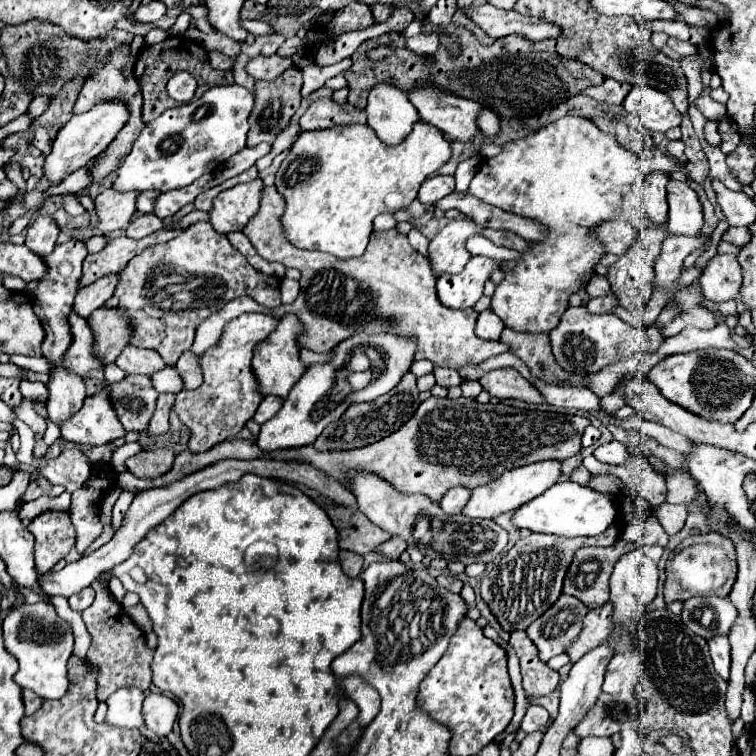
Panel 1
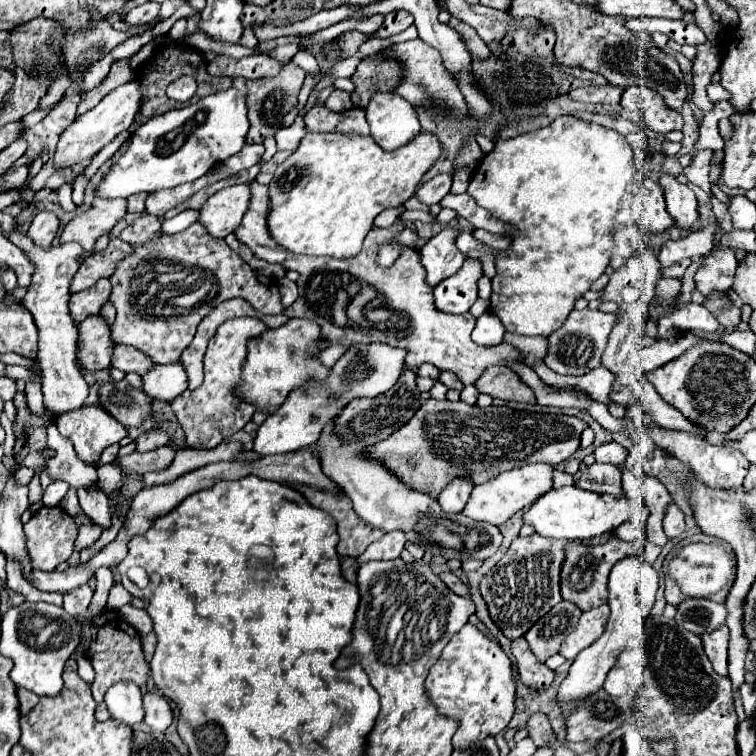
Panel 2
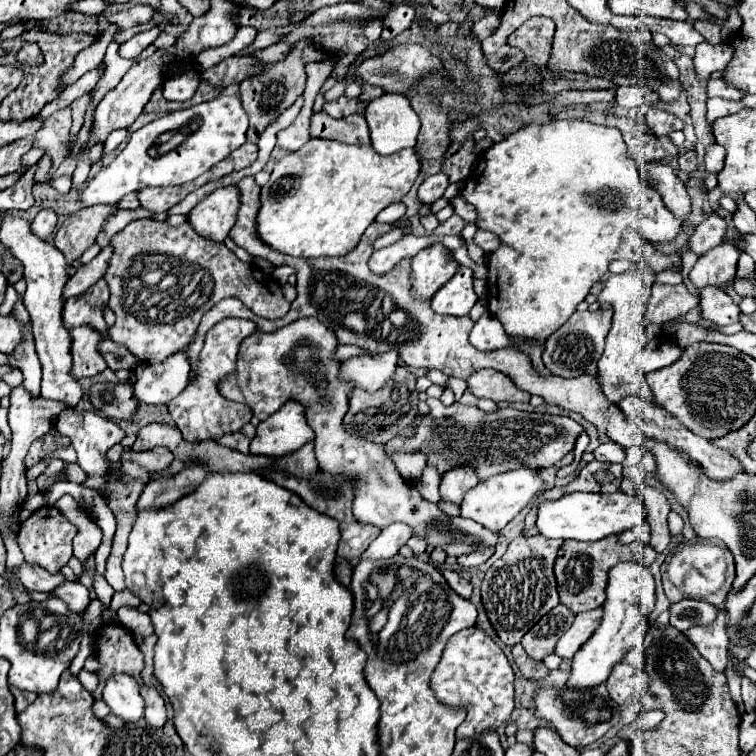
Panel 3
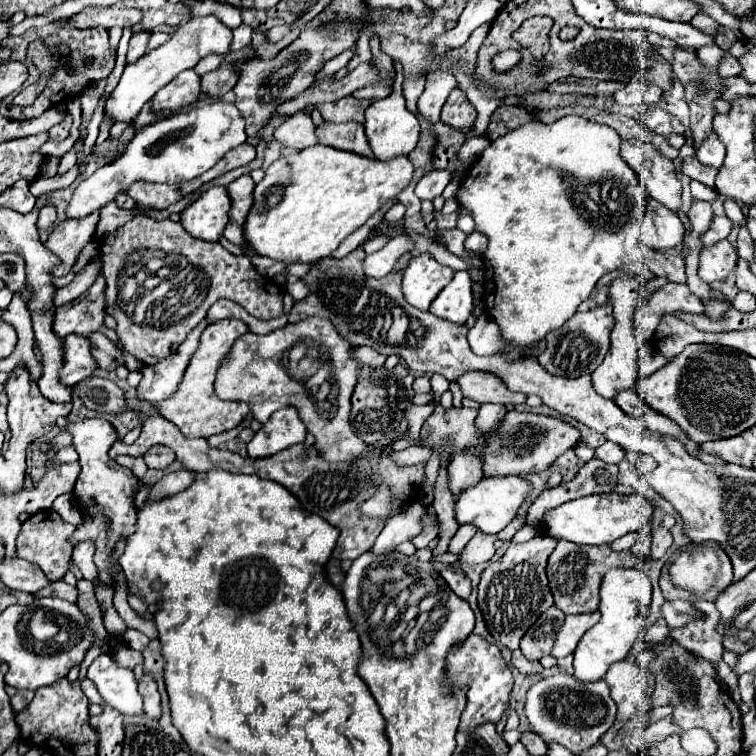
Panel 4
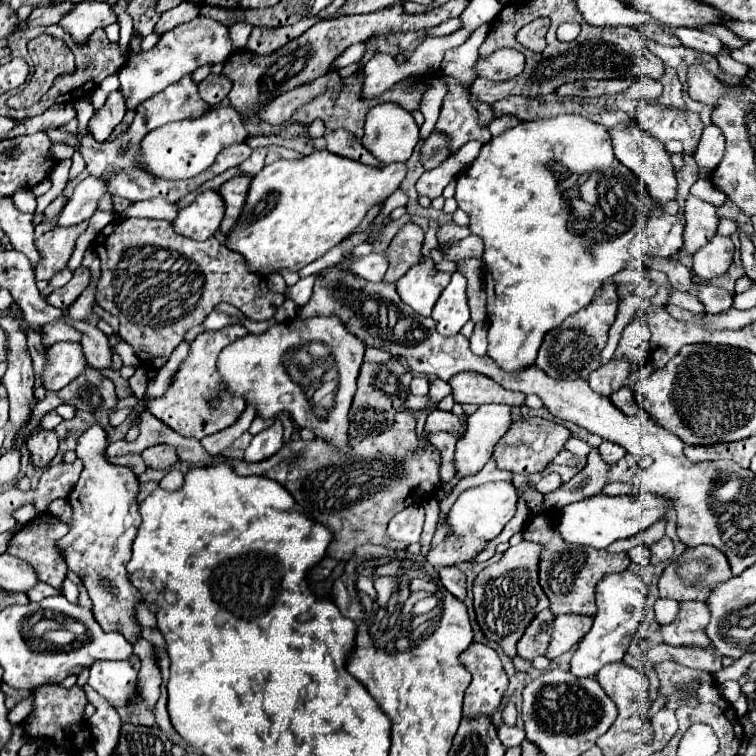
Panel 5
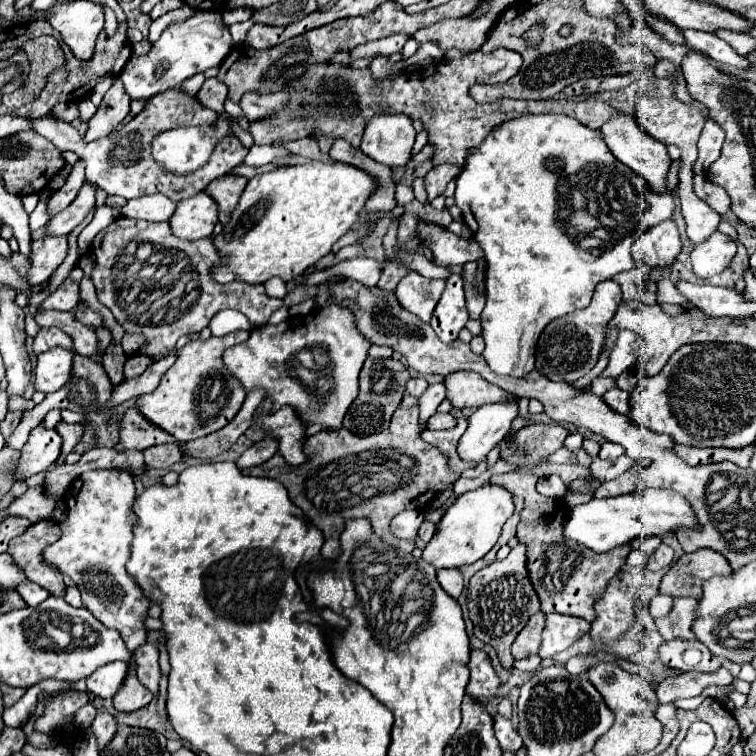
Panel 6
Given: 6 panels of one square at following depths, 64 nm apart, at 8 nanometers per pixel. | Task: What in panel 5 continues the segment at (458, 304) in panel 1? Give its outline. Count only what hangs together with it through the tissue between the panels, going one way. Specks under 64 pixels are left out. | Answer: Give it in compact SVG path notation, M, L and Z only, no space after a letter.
M460 272L452 274L450 284L444 288L432 310L432 318L442 336L458 334L470 320L470 310L466 304L466 278Z

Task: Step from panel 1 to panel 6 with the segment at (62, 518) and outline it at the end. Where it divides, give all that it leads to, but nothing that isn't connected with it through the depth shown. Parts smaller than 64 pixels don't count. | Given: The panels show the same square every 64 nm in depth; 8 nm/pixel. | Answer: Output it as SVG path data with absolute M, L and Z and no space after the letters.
M44 520L30 526L22 536L16 536L8 546L8 554L14 558L14 564L26 574L28 580L46 588L50 596L64 596L66 586L62 574L40 562L40 550L56 542L56 538L60 538L58 524L54 520Z

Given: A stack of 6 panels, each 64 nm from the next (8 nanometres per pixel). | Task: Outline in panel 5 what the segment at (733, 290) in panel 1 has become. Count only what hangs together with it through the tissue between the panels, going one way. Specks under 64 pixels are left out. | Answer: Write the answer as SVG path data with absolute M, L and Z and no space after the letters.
M716 234L716 238L712 238L712 242L702 246L694 254L694 274L700 280L718 278L730 268L732 256L734 256L732 240L728 236Z

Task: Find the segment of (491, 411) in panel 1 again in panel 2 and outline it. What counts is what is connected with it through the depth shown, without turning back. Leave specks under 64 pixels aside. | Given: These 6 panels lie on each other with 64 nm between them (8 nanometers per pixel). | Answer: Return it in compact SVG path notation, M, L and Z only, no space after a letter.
M430 398L406 426L370 448L370 456L376 456L390 466L402 482L438 498L440 490L452 478L466 476L472 478L474 484L484 484L500 472L524 464L544 462L556 466L578 450L584 428L586 422L574 416L520 412L508 406L480 408L462 400L448 402Z

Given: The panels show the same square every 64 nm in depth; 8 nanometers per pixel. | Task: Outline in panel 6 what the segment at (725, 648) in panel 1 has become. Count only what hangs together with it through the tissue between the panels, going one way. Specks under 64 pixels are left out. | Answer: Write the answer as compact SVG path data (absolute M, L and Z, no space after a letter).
M674 598L672 610L670 614L666 614L664 618L656 618L656 626L658 632L662 634L662 638L674 640L674 638L682 638L682 640L694 640L696 636L692 634L690 626L692 626L692 618L694 618L694 608L696 608L694 598Z

